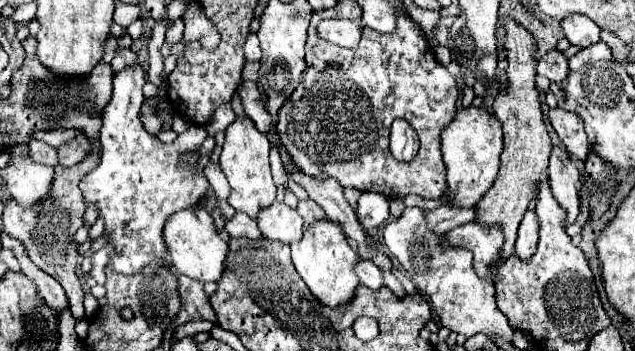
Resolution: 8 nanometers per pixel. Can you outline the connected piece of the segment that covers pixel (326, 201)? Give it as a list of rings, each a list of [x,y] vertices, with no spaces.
[[[296,168],[292,172],[292,178],[306,188],[308,196],[312,200],[316,200],[324,208],[324,212],[328,214],[328,218],[332,222],[336,222],[336,224],[342,226],[342,230],[344,230],[344,234],[348,238],[356,240],[360,260],[372,260],[372,250],[370,250],[370,244],[366,240],[368,234],[360,226],[360,222],[358,222],[356,212],[352,210],[352,206],[346,202],[344,194],[342,194],[342,186],[338,182],[334,182],[334,178],[318,182],[318,180],[302,174]]]

